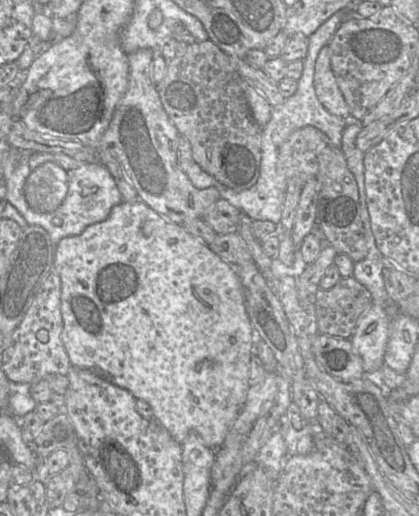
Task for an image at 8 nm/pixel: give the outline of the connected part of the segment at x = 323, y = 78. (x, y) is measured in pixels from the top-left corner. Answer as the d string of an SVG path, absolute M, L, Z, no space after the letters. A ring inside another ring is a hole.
M330 45L319 52L314 73L314 87L320 103L333 115L348 118L350 108L341 92L331 67Z

